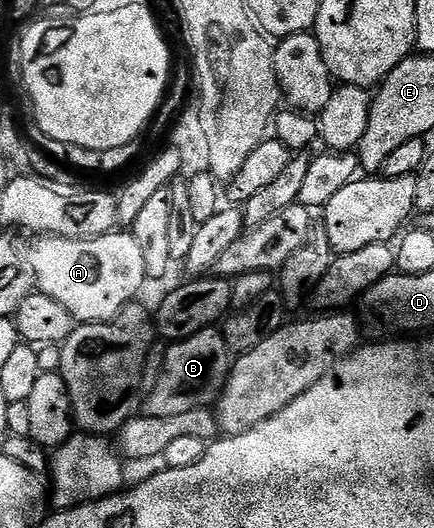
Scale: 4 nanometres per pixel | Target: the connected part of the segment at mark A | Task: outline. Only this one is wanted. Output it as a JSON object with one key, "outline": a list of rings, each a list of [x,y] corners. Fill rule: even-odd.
{"outline":[[[113,229],[107,235],[96,235],[87,241],[82,239],[67,239],[61,235],[41,234],[40,239],[32,247],[31,278],[35,290],[41,291],[46,297],[54,297],[62,309],[72,314],[73,320],[80,323],[107,323],[119,315],[122,308],[129,306],[132,299],[140,291],[146,272],[142,261],[142,249],[138,249],[138,241],[130,233],[124,235],[120,229]]]}

